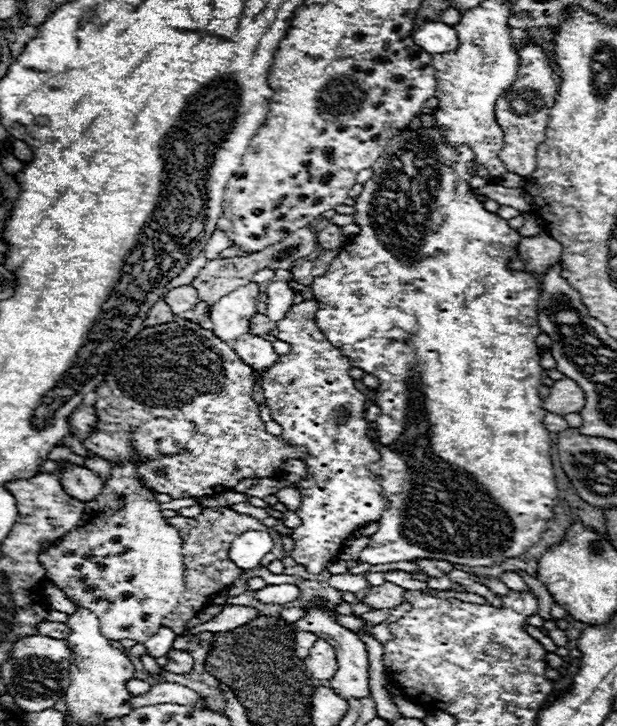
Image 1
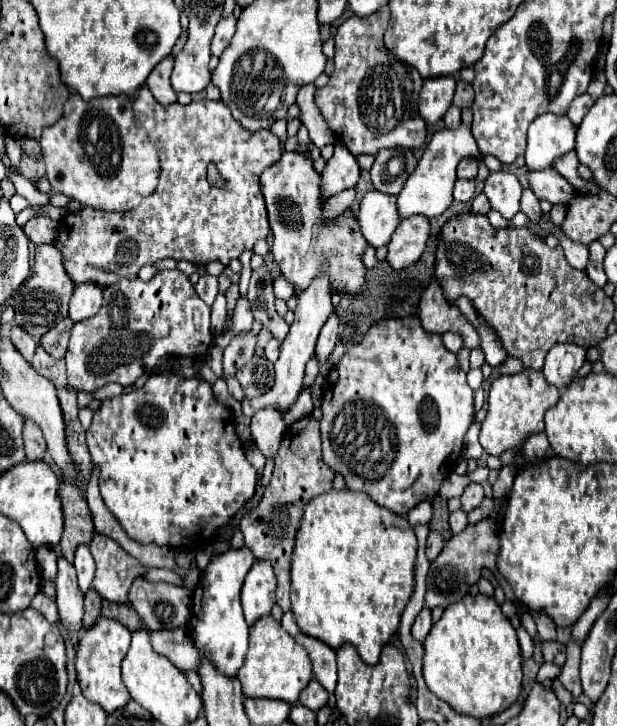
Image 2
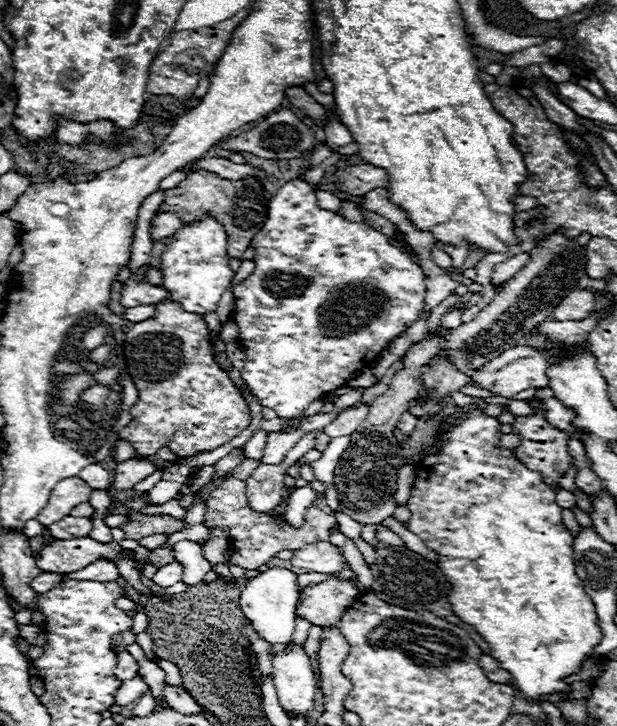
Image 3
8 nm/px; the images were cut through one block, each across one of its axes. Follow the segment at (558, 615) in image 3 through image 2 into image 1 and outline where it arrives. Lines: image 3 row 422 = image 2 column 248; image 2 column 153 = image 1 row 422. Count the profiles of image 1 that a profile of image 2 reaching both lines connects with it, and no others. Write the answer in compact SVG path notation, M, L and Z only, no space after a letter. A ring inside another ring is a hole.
M420 126L420 128L402 128L388 142L382 156L372 164L374 176L364 182L362 194L354 204L354 222L360 226L360 232L342 246L340 254L332 260L326 274L314 278L312 292L320 296L320 308L316 312L316 320L320 328L324 328L324 336L350 358L350 364L378 376L380 388L376 404L380 406L380 416L376 418L378 434L380 434L380 462L372 466L372 472L382 476L384 496L390 500L390 510L378 520L378 532L370 538L370 544L360 552L360 560L364 564L388 564L400 560L414 558L436 558L448 560L452 564L466 566L492 566L498 560L514 558L526 552L540 540L540 534L546 530L546 522L554 518L554 502L556 502L556 480L554 466L550 460L550 432L546 430L542 418L546 410L542 410L542 400L538 394L538 386L542 384L540 366L540 348L536 346L536 336L540 334L536 322L536 300L540 294L538 280L532 274L516 272L508 268L512 256L518 254L520 234L510 228L504 218L494 212L484 210L484 204L470 188L470 178L476 176L476 164L472 148L460 144L452 148L440 126Z

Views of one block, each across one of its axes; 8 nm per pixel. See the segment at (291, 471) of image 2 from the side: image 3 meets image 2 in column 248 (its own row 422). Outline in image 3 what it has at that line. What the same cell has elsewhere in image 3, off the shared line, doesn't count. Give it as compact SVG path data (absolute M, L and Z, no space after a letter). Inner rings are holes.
M528 400L528 402L534 406L536 414L534 416L516 416L516 420L512 422L512 426L514 426L512 434L518 434L522 438L520 446L516 448L516 458L520 458L526 468L532 468L532 470L540 472L542 480L546 480L548 486L558 490L558 478L562 474L566 474L566 470L572 464L572 456L568 454L568 440L570 440L570 436L566 432L560 432L558 428L554 428L546 420L544 406L540 404L540 400Z

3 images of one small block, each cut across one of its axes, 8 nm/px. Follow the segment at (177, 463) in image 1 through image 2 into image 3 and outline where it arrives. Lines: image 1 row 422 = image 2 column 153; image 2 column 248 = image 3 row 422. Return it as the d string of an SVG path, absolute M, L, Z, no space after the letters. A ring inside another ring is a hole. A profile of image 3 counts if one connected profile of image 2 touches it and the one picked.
M164 302L156 306L156 314L144 322L136 322L126 332L124 356L128 364L128 374L138 388L138 402L132 406L134 422L120 430L120 438L132 442L136 454L152 456L162 446L168 446L178 458L186 458L200 450L214 450L234 436L238 436L250 424L250 408L242 394L236 390L234 382L224 370L218 368L212 354L210 330L200 314L186 312L178 302Z

